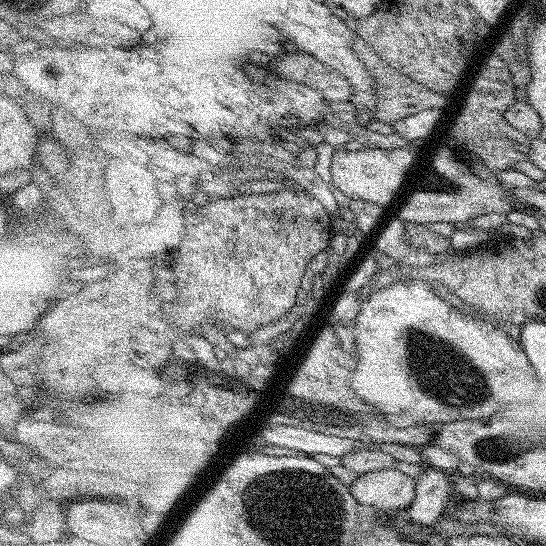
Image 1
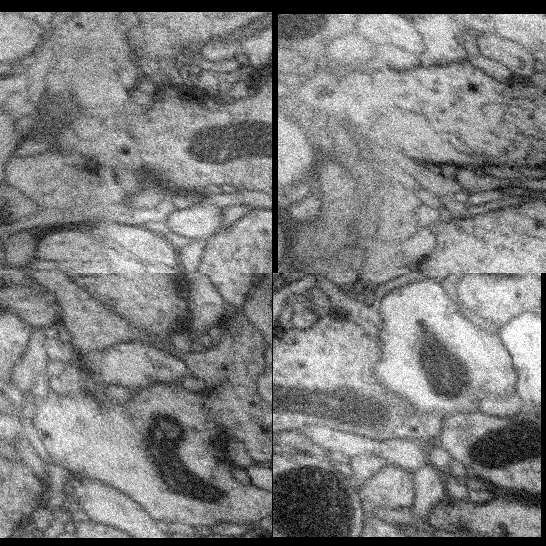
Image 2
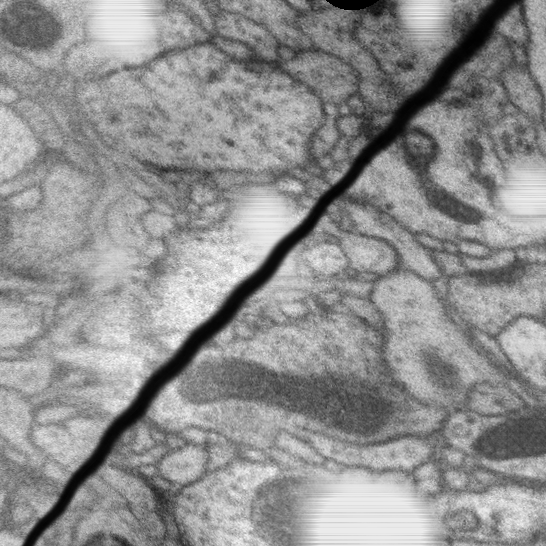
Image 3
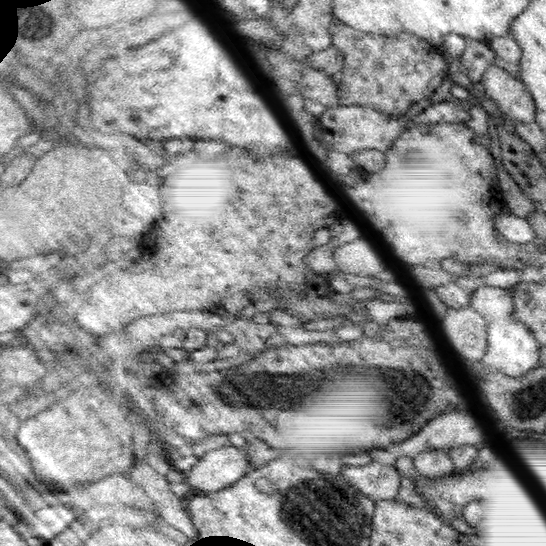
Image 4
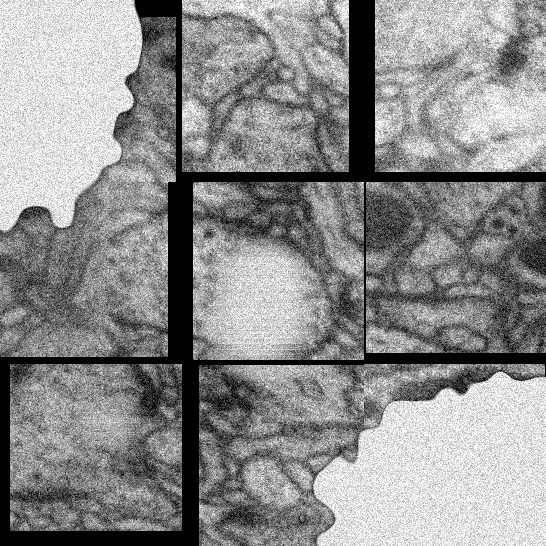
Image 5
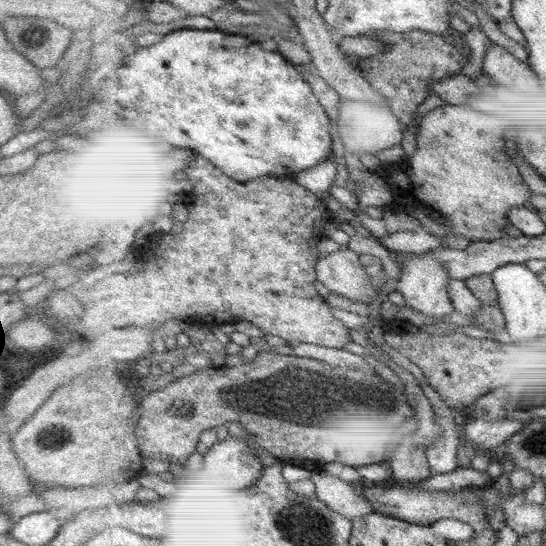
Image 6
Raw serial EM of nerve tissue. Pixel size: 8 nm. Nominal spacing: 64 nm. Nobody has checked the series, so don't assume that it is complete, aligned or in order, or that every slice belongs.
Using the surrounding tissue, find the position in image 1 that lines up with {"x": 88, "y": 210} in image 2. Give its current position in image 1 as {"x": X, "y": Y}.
{"x": 110, "y": 484}

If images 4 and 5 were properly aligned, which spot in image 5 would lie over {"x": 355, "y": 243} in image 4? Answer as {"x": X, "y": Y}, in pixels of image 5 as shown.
{"x": 163, "y": 433}

